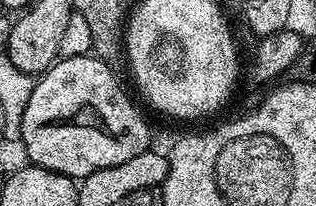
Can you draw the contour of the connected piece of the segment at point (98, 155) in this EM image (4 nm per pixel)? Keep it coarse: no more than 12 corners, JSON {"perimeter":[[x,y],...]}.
{"perimeter":[[94,54],[36,79],[17,136],[78,182],[148,151],[151,128]]}

